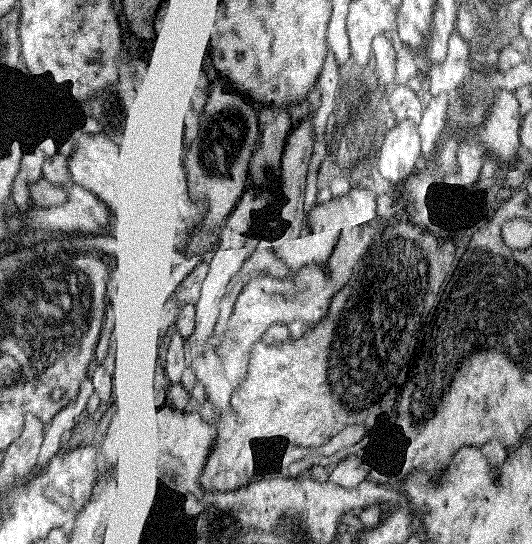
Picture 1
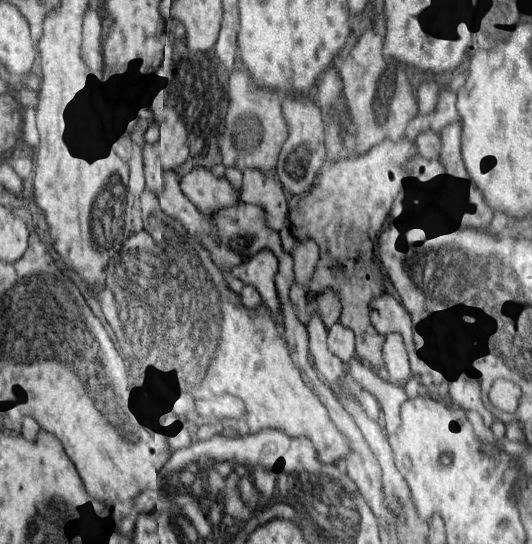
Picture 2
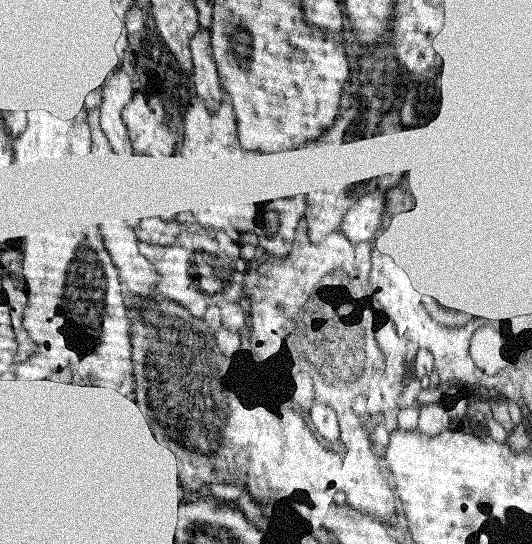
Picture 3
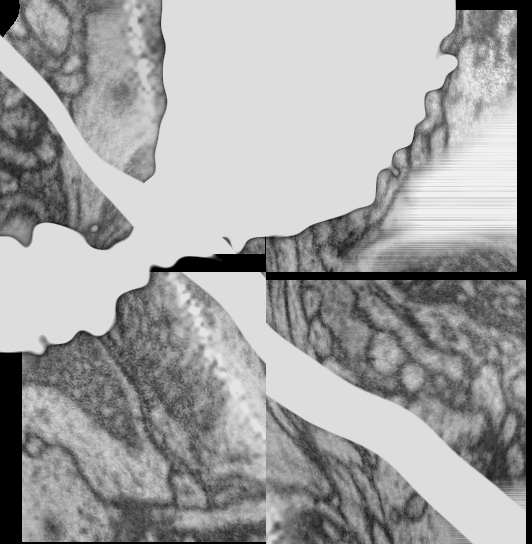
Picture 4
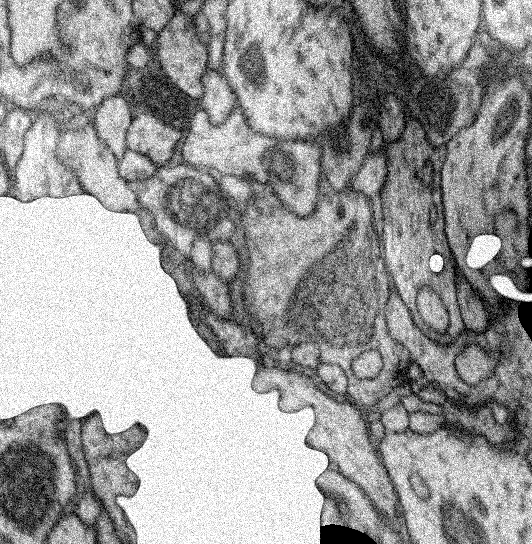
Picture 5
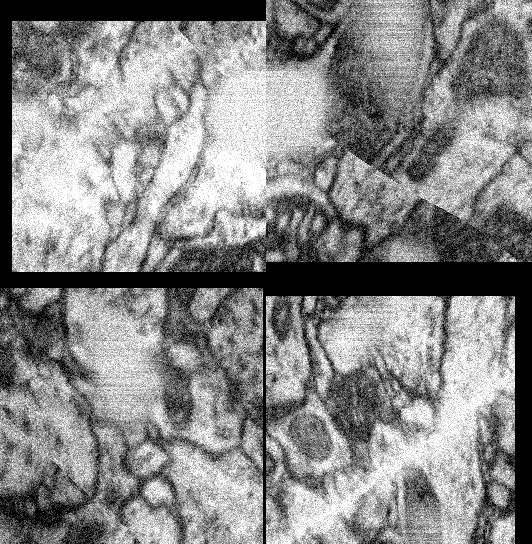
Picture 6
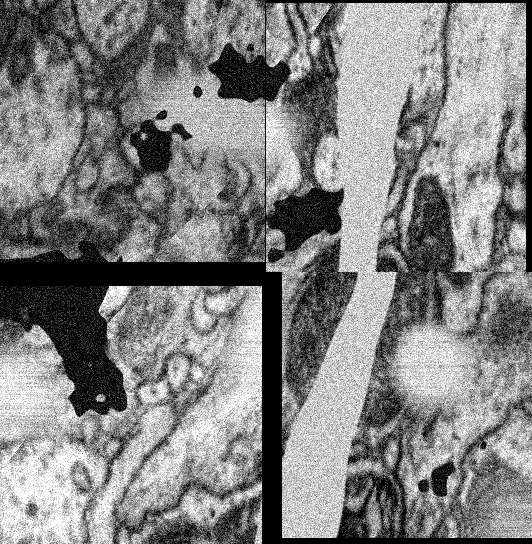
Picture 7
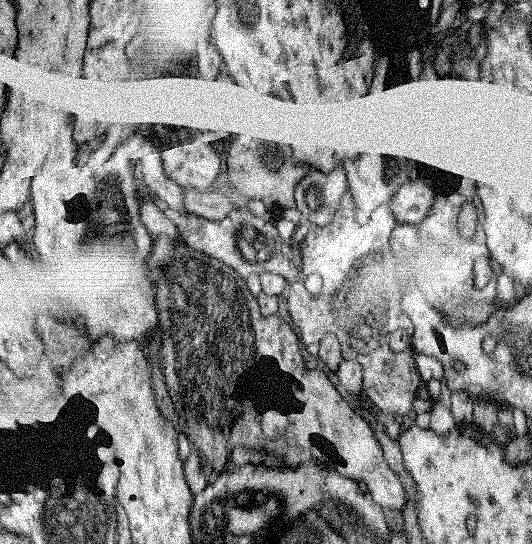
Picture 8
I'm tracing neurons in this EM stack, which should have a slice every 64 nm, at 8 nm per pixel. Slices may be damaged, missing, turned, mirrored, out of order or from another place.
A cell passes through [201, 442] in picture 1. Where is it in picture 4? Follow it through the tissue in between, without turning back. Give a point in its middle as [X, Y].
[335, 443]

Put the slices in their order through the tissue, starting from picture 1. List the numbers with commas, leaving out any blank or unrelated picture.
1, 4, 2, 6, 7, 8, 3, 5

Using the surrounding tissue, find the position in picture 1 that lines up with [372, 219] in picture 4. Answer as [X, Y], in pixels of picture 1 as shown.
[185, 228]

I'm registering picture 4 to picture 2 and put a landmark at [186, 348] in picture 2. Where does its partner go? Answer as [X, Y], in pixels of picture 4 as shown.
[203, 386]

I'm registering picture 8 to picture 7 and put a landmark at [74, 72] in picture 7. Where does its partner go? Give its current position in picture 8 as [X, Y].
[485, 34]

